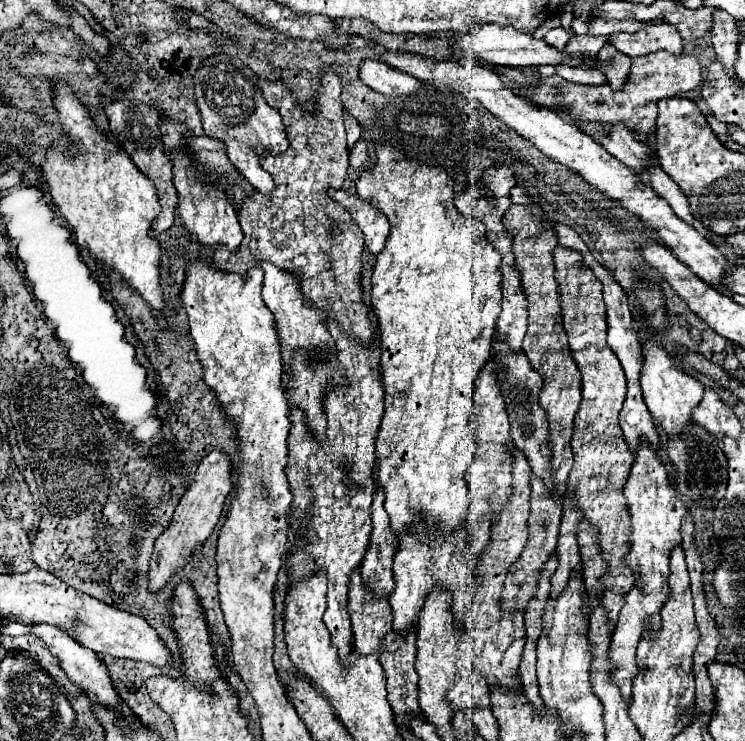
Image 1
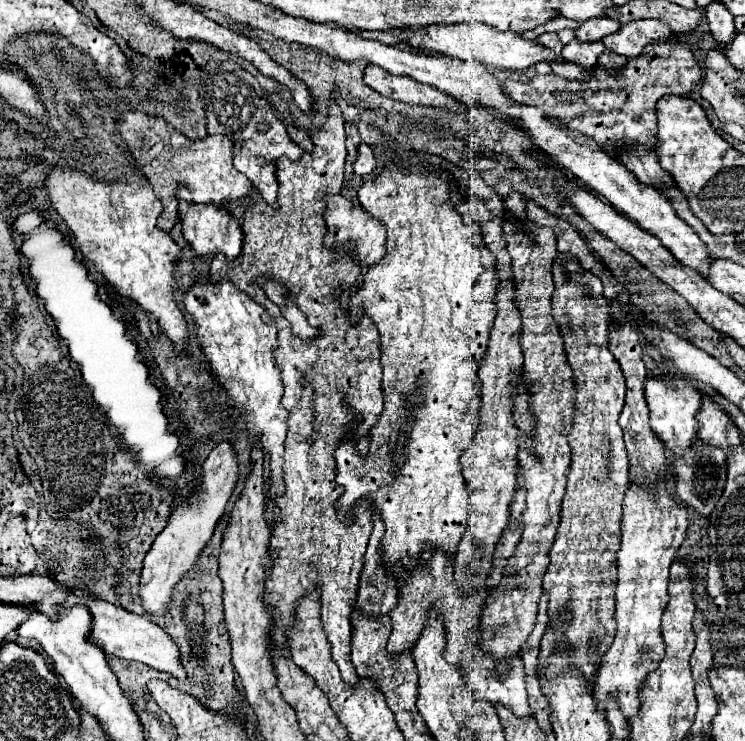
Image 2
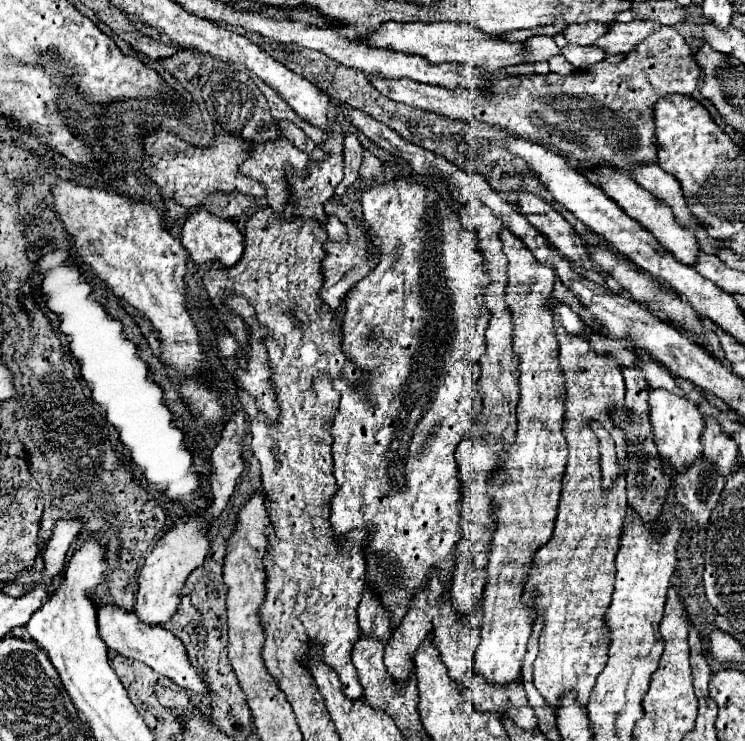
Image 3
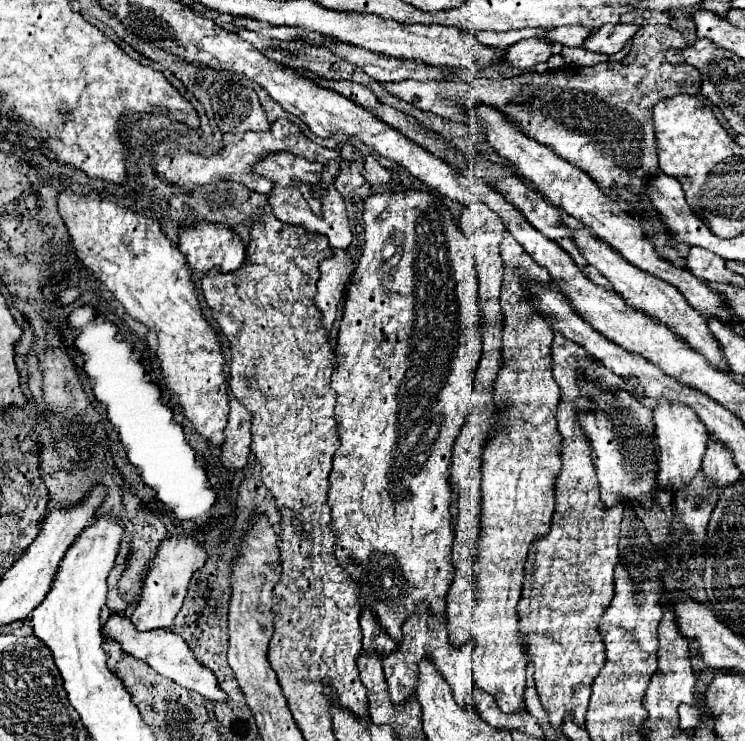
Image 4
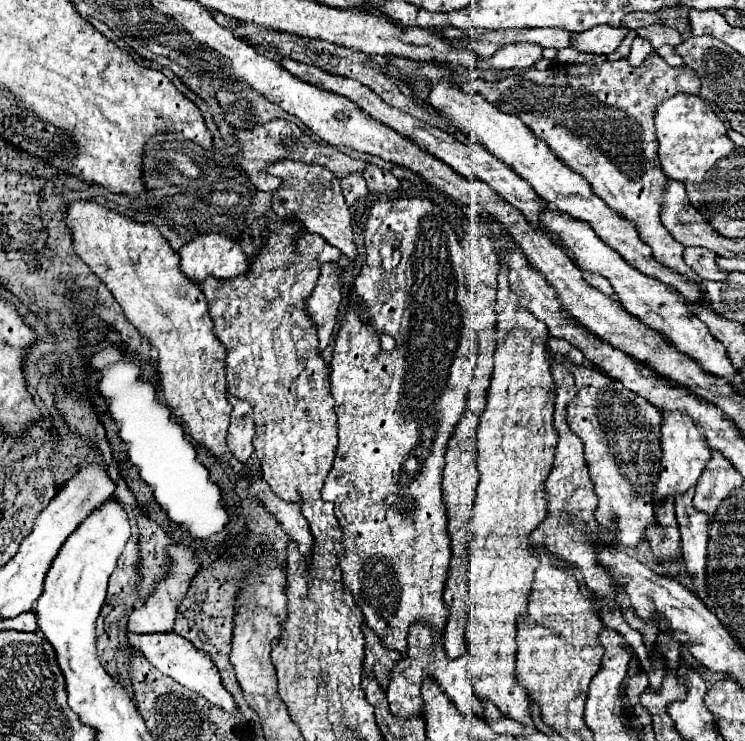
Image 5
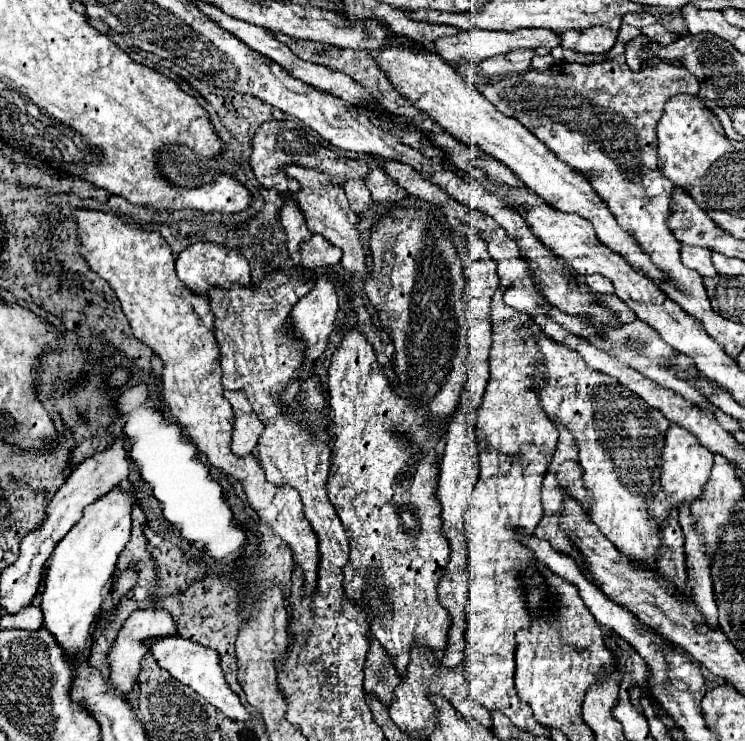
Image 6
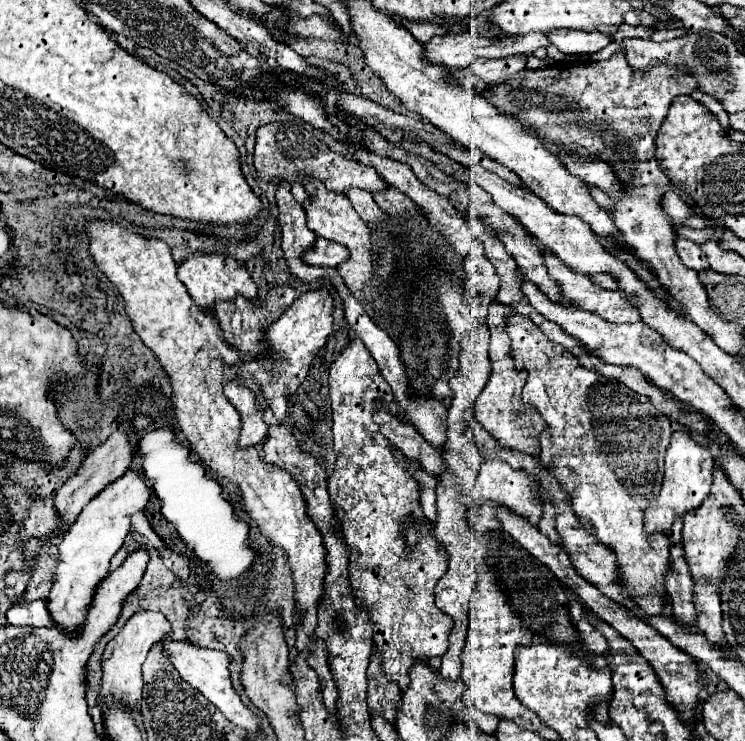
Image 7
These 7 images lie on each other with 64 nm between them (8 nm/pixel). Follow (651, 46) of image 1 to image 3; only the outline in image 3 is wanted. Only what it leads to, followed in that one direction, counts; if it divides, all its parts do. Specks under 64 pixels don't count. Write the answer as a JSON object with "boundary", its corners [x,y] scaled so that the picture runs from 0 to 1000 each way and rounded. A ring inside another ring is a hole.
{"boundary":[[[851,27],[843,32],[824,30],[819,40],[808,51],[803,51],[800,62],[811,65],[816,73],[843,73],[854,67],[854,62],[862,54],[867,54],[875,43],[881,43],[881,38],[886,38],[886,32],[881,30],[862,30],[862,27]]]}

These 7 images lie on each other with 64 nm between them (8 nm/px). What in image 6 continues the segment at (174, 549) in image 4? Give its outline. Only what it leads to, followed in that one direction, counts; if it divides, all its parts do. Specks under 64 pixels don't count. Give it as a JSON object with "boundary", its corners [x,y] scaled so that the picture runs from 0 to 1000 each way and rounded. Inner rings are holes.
{"boundary":[[[196,821],[196,823],[180,823],[174,829],[174,834],[166,839],[164,850],[158,853],[158,861],[148,877],[148,885],[145,885],[145,893],[148,893],[148,901],[150,901],[150,910],[148,910],[148,920],[166,937],[172,939],[172,934],[177,934],[180,928],[180,920],[185,915],[185,907],[188,907],[188,891],[196,885],[199,874],[193,872],[193,864],[196,861],[209,861],[209,858],[231,858],[236,856],[236,842],[231,837],[231,829],[217,823],[217,821]]]}

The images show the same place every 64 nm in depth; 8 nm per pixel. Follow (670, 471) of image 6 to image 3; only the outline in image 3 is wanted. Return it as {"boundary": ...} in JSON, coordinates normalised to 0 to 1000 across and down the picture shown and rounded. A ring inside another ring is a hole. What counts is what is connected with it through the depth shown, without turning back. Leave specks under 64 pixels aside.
{"boundary":[[[889,524],[872,526],[872,570],[875,570],[875,586],[878,596],[891,618],[891,623],[899,623],[907,637],[918,637],[918,629],[929,626],[942,613],[942,596],[940,583],[945,578],[940,553],[929,540],[918,540],[918,534],[902,534],[902,529],[891,529]]]}

